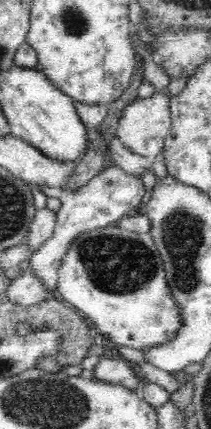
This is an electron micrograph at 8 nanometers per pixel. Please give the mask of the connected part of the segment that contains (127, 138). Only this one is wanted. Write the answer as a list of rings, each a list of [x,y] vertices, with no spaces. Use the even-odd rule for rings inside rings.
[[[168,89],[156,90],[152,96],[133,100],[130,104],[124,106],[118,124],[116,124],[116,133],[120,140],[134,152],[146,158],[158,156],[164,150],[165,138],[173,123],[170,108],[172,97]]]

